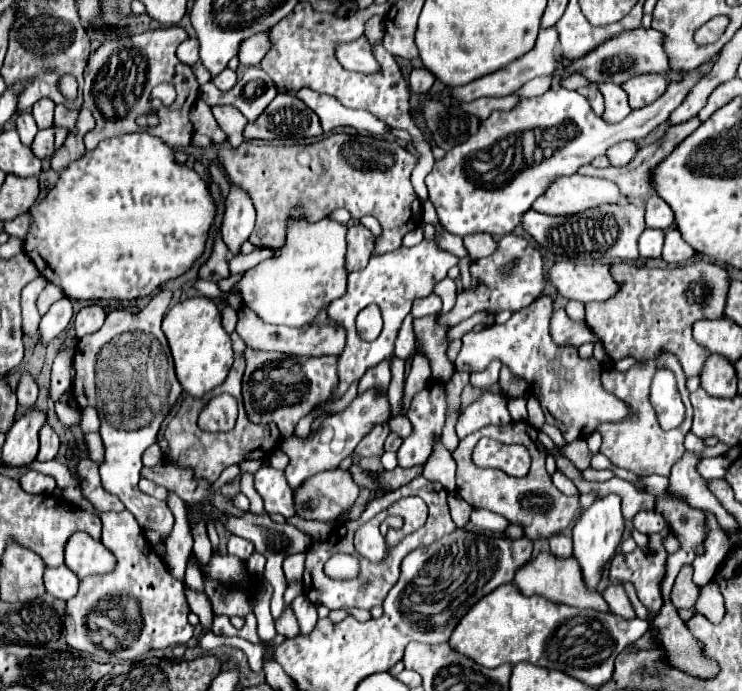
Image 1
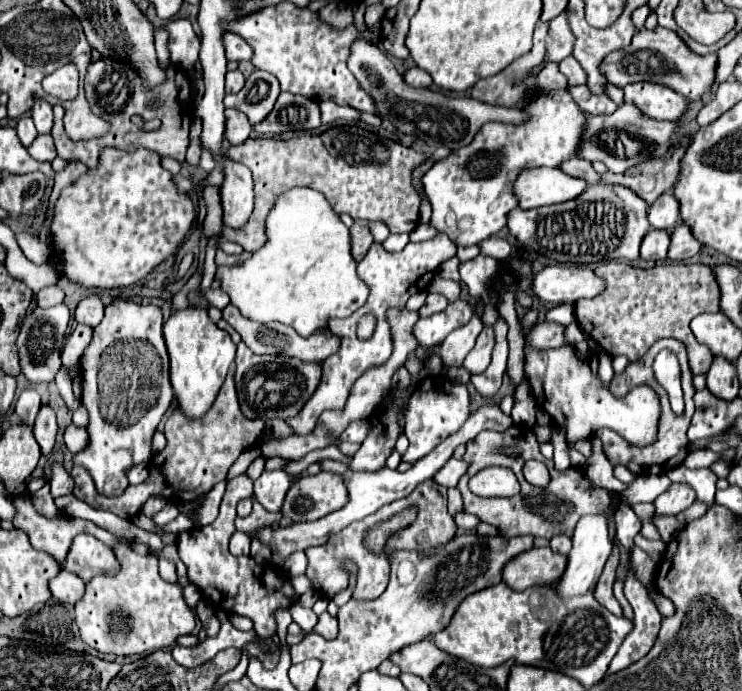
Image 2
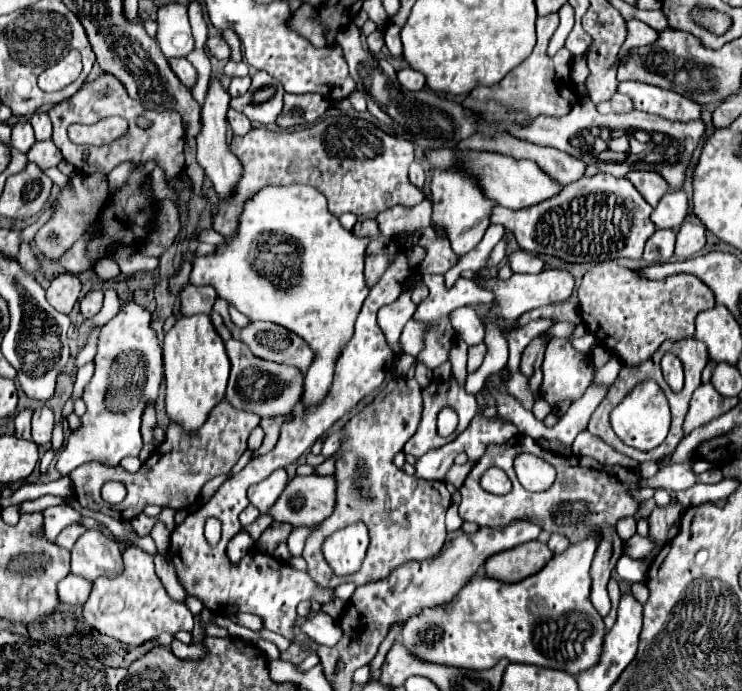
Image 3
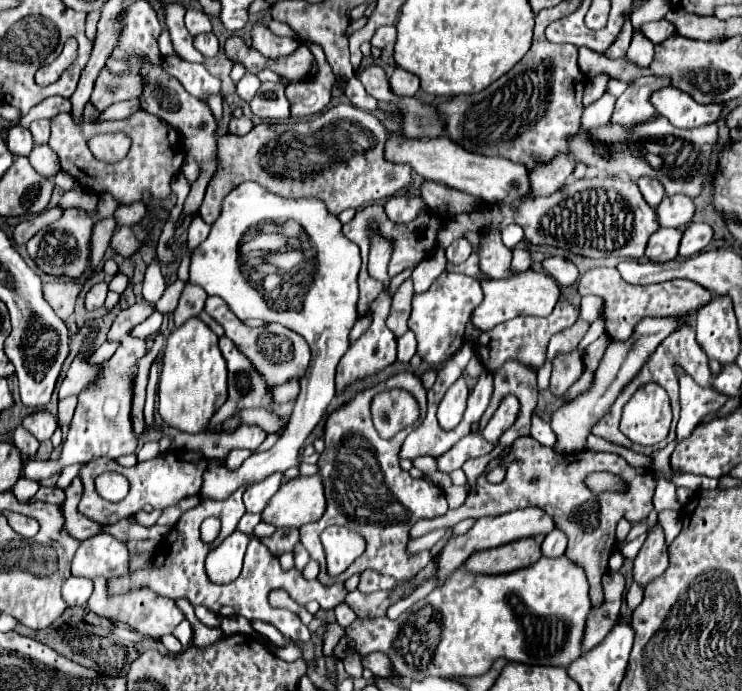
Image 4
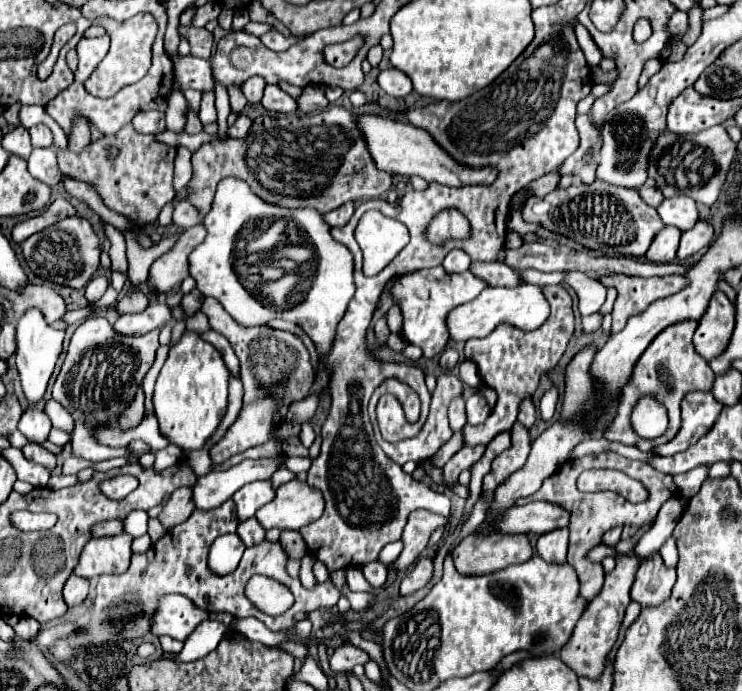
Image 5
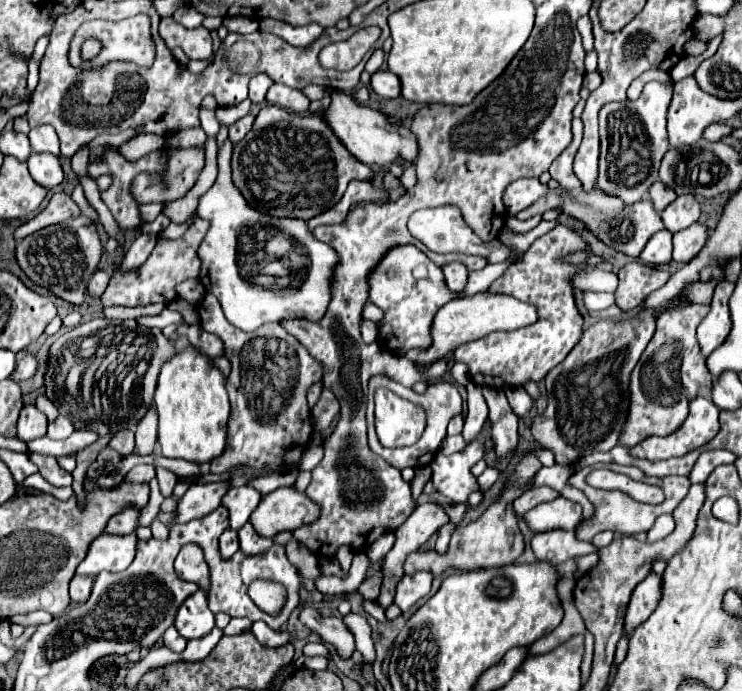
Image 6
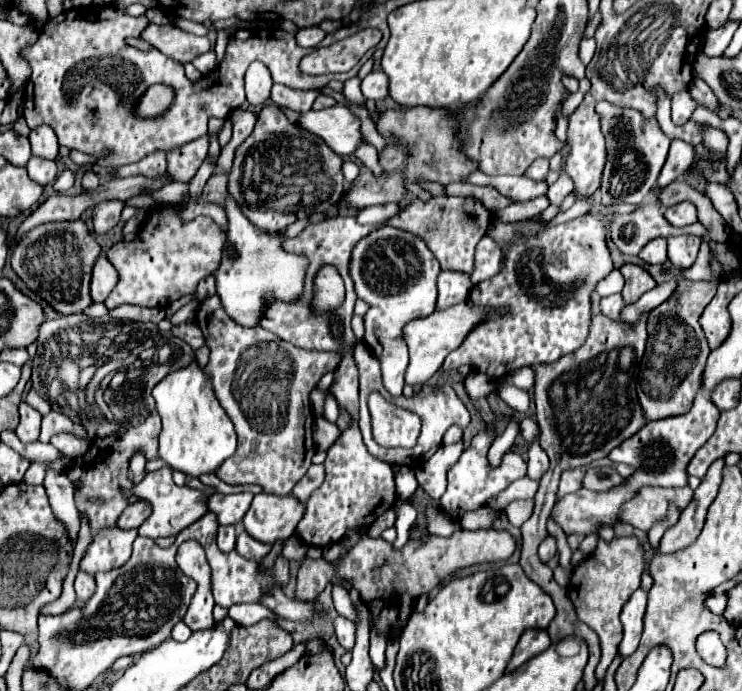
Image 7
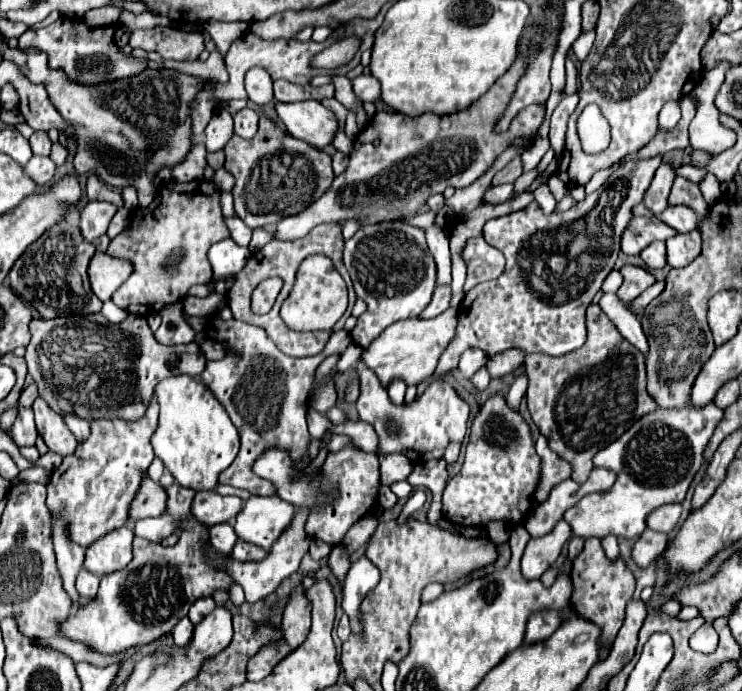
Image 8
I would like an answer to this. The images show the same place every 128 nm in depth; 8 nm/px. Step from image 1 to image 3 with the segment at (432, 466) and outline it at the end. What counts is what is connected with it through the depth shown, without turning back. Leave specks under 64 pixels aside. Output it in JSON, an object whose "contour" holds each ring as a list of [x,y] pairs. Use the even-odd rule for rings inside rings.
{"contour":[[[468,460],[466,464],[462,464],[462,466],[458,466],[458,464],[452,464],[452,468],[446,472],[446,476],[444,476],[444,482],[448,482],[448,484],[452,484],[452,486],[456,486],[456,488],[460,488],[462,486],[462,482],[464,482],[464,478],[466,478],[466,474],[470,472],[470,468],[474,466],[474,462],[472,460]]]}

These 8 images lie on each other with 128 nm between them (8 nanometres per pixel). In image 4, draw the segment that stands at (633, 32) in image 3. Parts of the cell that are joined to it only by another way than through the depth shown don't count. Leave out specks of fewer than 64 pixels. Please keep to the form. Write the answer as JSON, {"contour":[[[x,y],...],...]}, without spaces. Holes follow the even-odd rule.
{"contour":[[[656,20],[656,22],[642,24],[638,28],[638,32],[644,34],[652,44],[658,44],[658,42],[664,42],[666,38],[670,38],[676,30],[674,30],[674,26],[668,20]],[[596,74],[594,78],[590,78],[588,82],[586,82],[586,92],[584,92],[584,106],[588,106],[588,104],[592,104],[594,100],[598,100],[604,92],[606,92],[606,84],[608,84],[608,80],[610,80],[610,76],[608,74]]]}

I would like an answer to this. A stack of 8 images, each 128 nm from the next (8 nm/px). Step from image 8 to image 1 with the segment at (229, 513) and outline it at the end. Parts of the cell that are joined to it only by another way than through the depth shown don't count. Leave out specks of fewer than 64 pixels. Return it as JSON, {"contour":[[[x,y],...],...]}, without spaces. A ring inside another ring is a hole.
{"contour":[[[262,464],[254,474],[254,488],[262,496],[264,510],[268,514],[282,514],[286,518],[296,514],[294,492],[286,484],[284,472],[272,468],[270,464]]]}

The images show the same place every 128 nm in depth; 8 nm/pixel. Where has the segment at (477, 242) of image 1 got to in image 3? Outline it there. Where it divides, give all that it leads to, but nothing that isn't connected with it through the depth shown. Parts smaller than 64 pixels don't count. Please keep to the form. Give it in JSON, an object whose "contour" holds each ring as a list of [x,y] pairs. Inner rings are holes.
{"contour":[[[516,250],[512,254],[508,254],[508,262],[506,262],[514,274],[538,274],[544,268],[544,262],[538,256],[532,256],[524,250]]]}

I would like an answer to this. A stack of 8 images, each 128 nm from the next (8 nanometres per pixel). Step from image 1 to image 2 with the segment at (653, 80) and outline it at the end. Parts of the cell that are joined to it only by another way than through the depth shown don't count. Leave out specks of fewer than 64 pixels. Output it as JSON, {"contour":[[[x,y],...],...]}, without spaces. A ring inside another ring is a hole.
{"contour":[[[652,82],[628,84],[624,88],[624,100],[628,104],[634,104],[642,114],[656,120],[676,122],[686,110],[686,100],[678,92]]]}

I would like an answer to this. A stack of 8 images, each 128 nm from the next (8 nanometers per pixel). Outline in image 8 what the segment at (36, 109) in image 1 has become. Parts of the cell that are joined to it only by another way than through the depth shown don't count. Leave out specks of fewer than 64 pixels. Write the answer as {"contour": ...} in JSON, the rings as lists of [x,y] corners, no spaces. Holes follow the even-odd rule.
{"contour":[[[34,132],[30,136],[30,146],[32,146],[32,152],[36,156],[50,156],[50,138],[48,138],[48,132]]]}

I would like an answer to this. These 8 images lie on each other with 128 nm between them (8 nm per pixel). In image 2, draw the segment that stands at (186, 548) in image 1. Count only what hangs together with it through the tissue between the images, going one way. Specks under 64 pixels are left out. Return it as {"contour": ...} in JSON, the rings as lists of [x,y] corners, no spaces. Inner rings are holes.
{"contour":[[[160,558],[160,574],[168,582],[176,582],[176,564],[168,558]]]}

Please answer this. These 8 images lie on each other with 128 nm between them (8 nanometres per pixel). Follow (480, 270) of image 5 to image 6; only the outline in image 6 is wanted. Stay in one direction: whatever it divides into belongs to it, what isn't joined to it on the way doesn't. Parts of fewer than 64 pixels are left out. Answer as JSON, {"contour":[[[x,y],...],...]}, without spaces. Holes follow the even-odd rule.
{"contour":[[[556,226],[528,248],[522,262],[508,266],[504,276],[490,286],[490,292],[506,292],[518,300],[538,306],[538,322],[512,332],[492,332],[480,340],[466,342],[456,348],[454,360],[464,362],[468,366],[468,372],[478,386],[504,390],[504,388],[524,386],[530,380],[540,382],[576,346],[576,342],[582,336],[584,320],[576,310],[576,302],[568,278],[574,272],[578,272],[578,268],[560,262],[564,254],[576,250],[588,250],[588,246],[570,228]],[[458,434],[458,436],[446,436],[444,442],[442,442],[442,446],[440,446],[440,452],[442,454],[454,454],[454,452],[462,450],[466,444],[468,442],[462,438],[462,434]]]}

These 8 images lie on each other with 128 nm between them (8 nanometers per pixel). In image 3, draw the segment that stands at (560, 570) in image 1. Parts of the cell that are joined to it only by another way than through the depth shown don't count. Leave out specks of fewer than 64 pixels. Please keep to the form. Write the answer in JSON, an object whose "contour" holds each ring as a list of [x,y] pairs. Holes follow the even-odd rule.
{"contour":[[[532,540],[518,548],[490,556],[490,560],[486,560],[486,576],[514,584],[530,574],[536,574],[536,570],[540,570],[552,556],[554,554],[546,544]]]}

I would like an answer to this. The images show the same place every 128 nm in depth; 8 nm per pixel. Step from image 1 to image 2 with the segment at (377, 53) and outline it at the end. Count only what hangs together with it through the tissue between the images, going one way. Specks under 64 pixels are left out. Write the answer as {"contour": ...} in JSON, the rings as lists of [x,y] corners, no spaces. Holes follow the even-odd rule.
{"contour":[[[282,2],[278,6],[264,8],[250,18],[240,18],[228,26],[234,34],[240,34],[252,48],[252,64],[260,70],[272,72],[280,80],[280,88],[290,94],[300,94],[312,100],[334,100],[340,106],[352,106],[360,112],[376,114],[374,100],[360,88],[354,74],[346,66],[350,46],[356,40],[354,24],[338,30],[320,20],[320,14],[314,12],[312,28],[312,10],[298,8],[292,2]]]}

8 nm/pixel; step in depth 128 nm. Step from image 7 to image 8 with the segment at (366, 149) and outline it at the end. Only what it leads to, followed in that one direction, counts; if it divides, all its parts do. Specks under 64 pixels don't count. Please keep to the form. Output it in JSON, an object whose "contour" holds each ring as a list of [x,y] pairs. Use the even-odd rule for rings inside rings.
{"contour":[[[340,130],[340,134],[338,134],[336,140],[334,140],[334,148],[340,150],[340,152],[344,152],[344,154],[350,154],[350,152],[354,150],[354,140],[350,140],[350,138],[344,134],[344,130]]]}

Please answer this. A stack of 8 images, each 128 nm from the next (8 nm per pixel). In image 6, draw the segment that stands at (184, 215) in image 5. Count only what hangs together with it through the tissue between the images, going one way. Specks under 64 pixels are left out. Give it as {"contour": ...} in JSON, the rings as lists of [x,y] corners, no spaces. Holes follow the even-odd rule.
{"contour":[[[152,203],[140,205],[140,213],[144,222],[152,222],[164,210],[164,204]]]}

